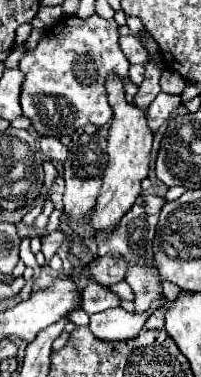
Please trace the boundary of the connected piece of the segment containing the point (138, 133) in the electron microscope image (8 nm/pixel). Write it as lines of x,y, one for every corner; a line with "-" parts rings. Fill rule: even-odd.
107,78
107,94
109,94
109,104
113,108
113,122
109,128
109,144
107,144
107,170
103,176
103,186
97,196
95,210
91,214
91,228
95,232
113,232
123,214
135,204
137,196
141,194
141,182
149,176
149,154
151,154
151,142
153,134
147,126
145,114
135,106
125,100
123,94
123,82
121,78

